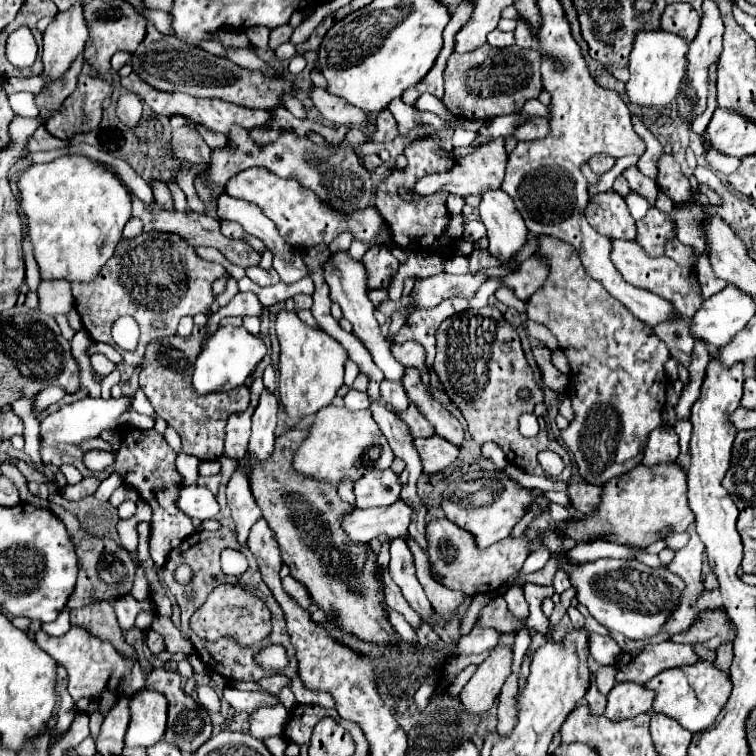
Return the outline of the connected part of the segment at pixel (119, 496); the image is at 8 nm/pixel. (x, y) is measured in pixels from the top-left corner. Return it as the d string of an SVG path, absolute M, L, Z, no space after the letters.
M121 485L109 499L109 503L113 503L113 507L119 507L123 501L139 501L139 495L131 485Z

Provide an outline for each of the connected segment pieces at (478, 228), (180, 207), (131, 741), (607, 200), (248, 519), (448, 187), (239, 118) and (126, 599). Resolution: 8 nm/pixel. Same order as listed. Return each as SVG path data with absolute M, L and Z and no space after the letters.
M471 221L465 225L463 237L472 242L478 241L483 237L487 237L486 227L480 221Z
M169 183L169 191L171 191L171 195L173 195L173 201L175 201L175 209L177 211L181 211L181 213L189 213L191 209L189 209L189 205L187 205L187 199L185 199L185 193L179 189L179 185L173 185L173 183Z
M141 689L131 697L131 723L125 735L127 747L151 747L165 735L167 699L157 691Z
M605 191L593 197L587 205L587 221L599 233L613 239L635 239L635 221L629 215L623 197L615 191Z
M247 465L233 473L233 477L227 485L227 505L231 507L231 513L233 513L237 541L239 541L239 545L247 545L249 529L261 517L261 511L255 505L255 499L249 489Z
M499 137L499 139L493 139L491 143L487 143L485 147L477 149L473 155L457 161L455 167L451 169L451 173L435 173L435 175L427 175L427 177L419 179L415 185L415 191L427 195L427 193L435 193L437 189L445 189L449 193L459 193L461 197L483 195L485 191L495 191L501 187L505 165L507 165L505 141L503 141L503 137Z
M135 73L127 75L121 79L123 87L133 91L135 95L139 95L139 99L143 103L147 103L157 115L165 115L165 117L173 117L173 115L181 115L181 117L187 117L191 121L195 121L197 125L203 125L207 129L213 129L217 133L223 133L225 137L229 137L229 129L233 125L241 125L245 129L253 129L253 127L261 127L261 125L267 125L273 117L269 111L263 111L263 109L247 109L247 107L239 107L235 103L227 103L227 101L221 101L221 99L201 99L201 97L193 97L193 95L187 95L187 93L167 93L167 91L159 91L151 85L147 85L145 81L141 81L139 77L135 77Z
M121 595L121 597L117 597L113 605L115 605L115 613L117 613L117 621L119 621L121 629L133 627L135 617L137 617L139 611L151 611L149 599L143 601L143 603L139 603L139 601L135 601L131 595Z

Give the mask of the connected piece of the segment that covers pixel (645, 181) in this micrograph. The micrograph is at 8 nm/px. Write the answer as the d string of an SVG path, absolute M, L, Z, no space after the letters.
M633 165L633 167L627 167L627 169L623 171L623 177L627 179L627 183L629 183L629 187L631 187L633 191L641 193L651 205L655 203L655 199L657 199L657 183L655 183L653 179L641 175L641 171L639 171L635 165Z

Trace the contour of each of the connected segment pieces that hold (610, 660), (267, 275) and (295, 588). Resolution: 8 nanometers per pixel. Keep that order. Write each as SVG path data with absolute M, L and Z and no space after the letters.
M591 635L589 653L599 665L617 665L623 657L619 645L611 637L601 637L601 635Z
M249 267L249 269L245 269L245 271L247 271L247 277L249 277L253 283L261 285L261 287L269 287L269 285L279 283L279 275L275 273L275 269L273 269L273 267L271 267L271 269Z
M285 577L285 579L283 579L283 589L285 589L285 593L287 593L297 605L301 605L303 609L307 609L307 607L311 605L311 599L307 597L307 591L305 591L303 585L299 585L299 581L295 581L293 577Z

